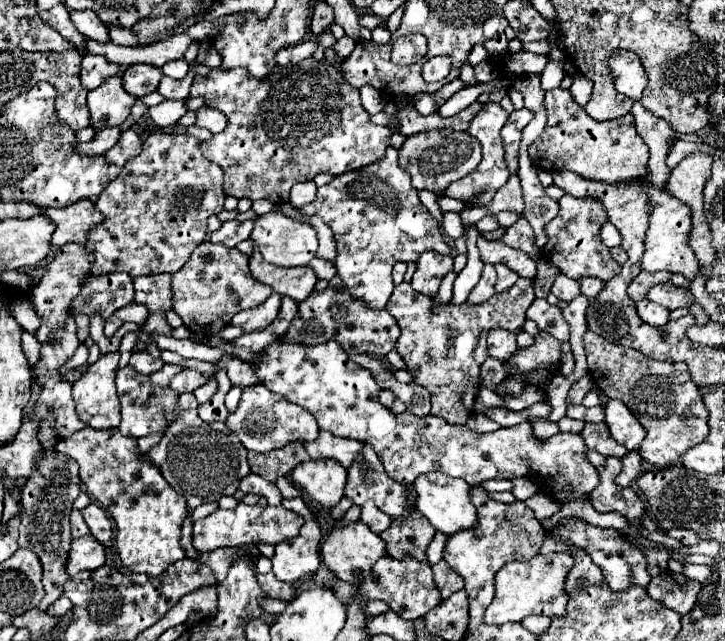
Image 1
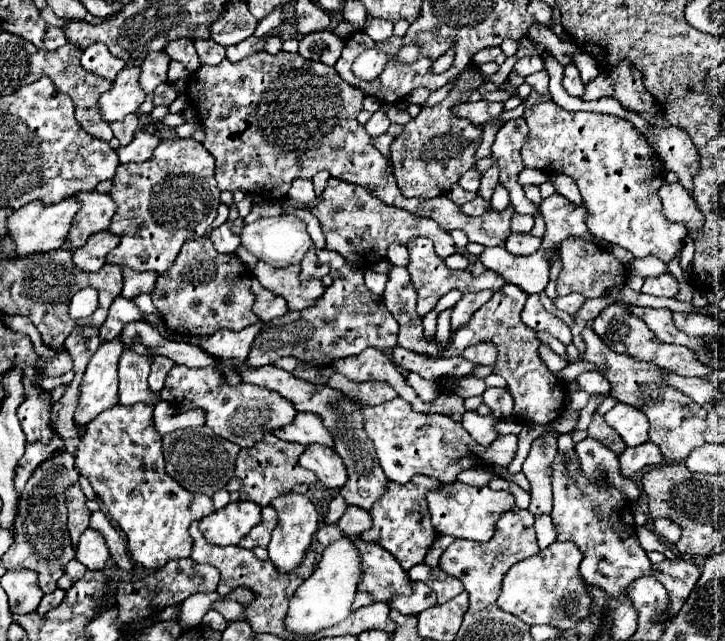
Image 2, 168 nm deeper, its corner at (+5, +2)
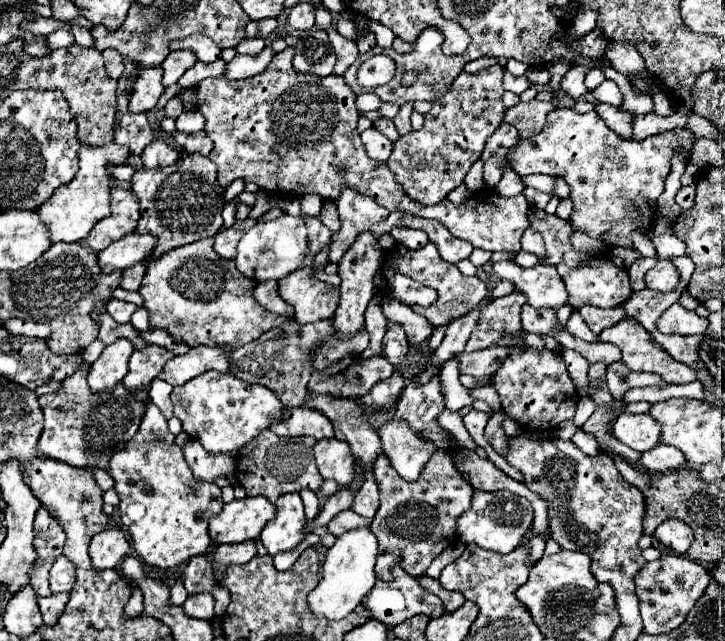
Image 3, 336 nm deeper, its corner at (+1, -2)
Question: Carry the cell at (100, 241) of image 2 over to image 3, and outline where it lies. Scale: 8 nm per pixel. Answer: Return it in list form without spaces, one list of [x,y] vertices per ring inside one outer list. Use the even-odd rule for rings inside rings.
[[[126,234],[114,240],[108,248],[98,252],[98,264],[102,272],[110,274],[114,270],[124,270],[136,262],[144,262],[154,248],[154,238],[150,234]]]

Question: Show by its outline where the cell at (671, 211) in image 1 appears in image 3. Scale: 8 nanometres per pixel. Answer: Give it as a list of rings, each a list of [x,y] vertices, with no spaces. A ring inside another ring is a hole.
[[[554,108],[548,118],[544,128],[534,134],[528,140],[520,140],[518,148],[510,152],[510,162],[516,174],[520,176],[530,176],[530,174],[548,174],[548,176],[560,176],[568,182],[570,186],[570,198],[574,202],[574,212],[570,222],[584,230],[588,236],[610,244],[610,246],[622,246],[622,248],[632,248],[630,234],[632,232],[642,232],[646,234],[652,228],[652,222],[656,218],[656,200],[664,190],[664,180],[670,174],[670,156],[676,148],[676,144],[684,146],[684,154],[688,158],[688,150],[694,142],[694,136],[682,128],[674,132],[662,132],[648,136],[644,140],[624,140],[616,136],[604,120],[596,114],[596,110],[578,114],[572,108]]]

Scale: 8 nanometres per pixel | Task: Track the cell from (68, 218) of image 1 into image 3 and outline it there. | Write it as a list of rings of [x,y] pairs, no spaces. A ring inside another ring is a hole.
[[[114,188],[110,192],[110,216],[102,218],[88,234],[86,246],[92,252],[100,252],[106,248],[112,240],[118,240],[126,236],[128,232],[134,232],[138,222],[138,200],[134,200],[130,190]]]

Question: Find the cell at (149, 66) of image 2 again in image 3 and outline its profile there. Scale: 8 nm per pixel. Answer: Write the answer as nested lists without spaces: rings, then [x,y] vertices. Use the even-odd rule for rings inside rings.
[[[190,50],[170,52],[170,54],[166,56],[166,60],[162,62],[162,70],[164,70],[162,84],[164,84],[164,86],[176,84],[178,78],[180,78],[190,66],[194,66],[194,62],[196,62],[196,56],[194,56],[194,52],[190,52]]]

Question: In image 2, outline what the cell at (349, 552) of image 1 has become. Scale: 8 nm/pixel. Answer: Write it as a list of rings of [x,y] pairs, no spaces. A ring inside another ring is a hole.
[[[358,542],[358,550],[364,554],[364,580],[358,586],[360,592],[372,594],[374,602],[390,604],[394,596],[410,594],[410,578],[408,572],[402,570],[398,560],[390,556],[384,548],[370,542]]]

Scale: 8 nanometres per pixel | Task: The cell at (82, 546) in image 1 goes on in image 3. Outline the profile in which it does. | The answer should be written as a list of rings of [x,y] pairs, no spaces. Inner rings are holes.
[[[118,528],[104,530],[96,534],[90,540],[90,560],[96,570],[108,570],[108,568],[118,568],[120,560],[128,554],[130,544],[126,540],[126,534]]]

